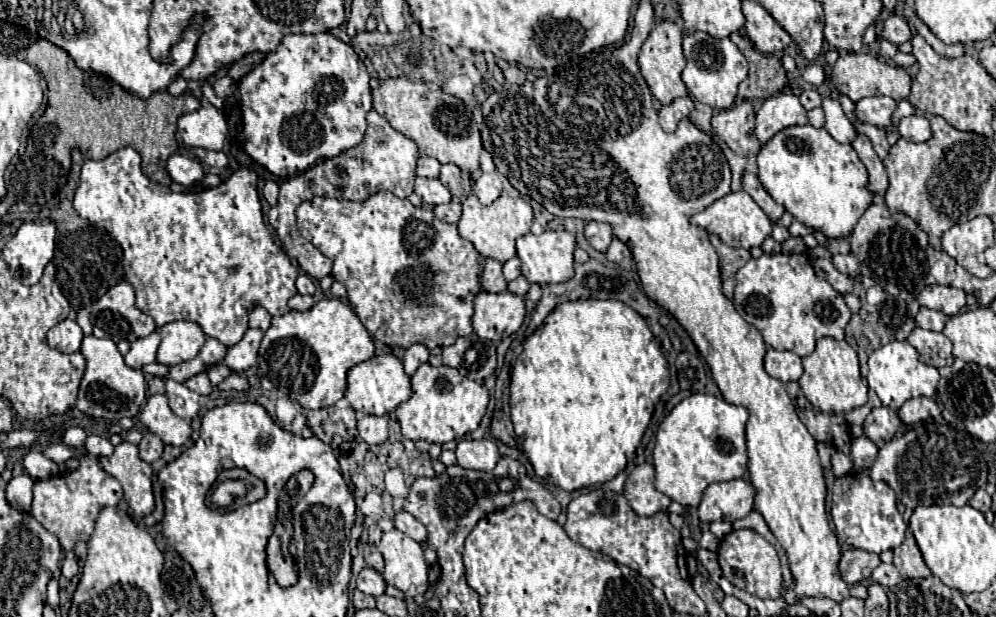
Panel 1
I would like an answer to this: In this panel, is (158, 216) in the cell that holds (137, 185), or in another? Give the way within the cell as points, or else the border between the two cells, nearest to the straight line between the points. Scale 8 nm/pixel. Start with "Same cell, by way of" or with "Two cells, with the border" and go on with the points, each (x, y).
Same cell, by way of (161, 213)

